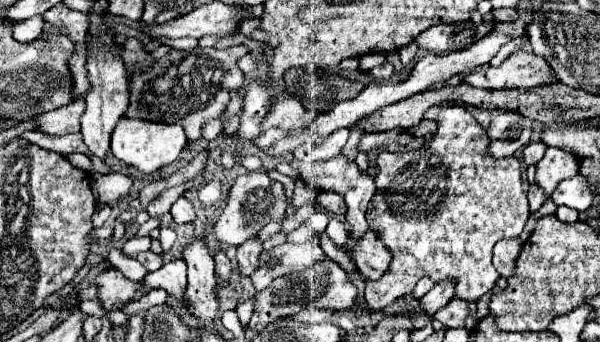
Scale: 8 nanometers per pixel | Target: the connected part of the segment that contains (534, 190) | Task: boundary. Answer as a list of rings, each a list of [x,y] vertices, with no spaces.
[[[532,182],[532,184],[528,186],[528,202],[530,202],[530,210],[538,210],[538,208],[542,206],[544,200],[546,200],[546,198],[544,198],[544,190],[542,190],[536,182]]]

